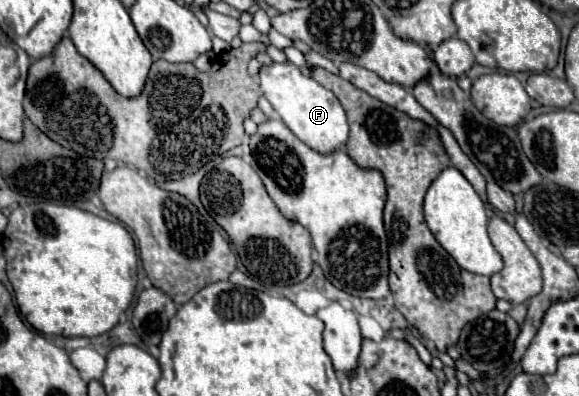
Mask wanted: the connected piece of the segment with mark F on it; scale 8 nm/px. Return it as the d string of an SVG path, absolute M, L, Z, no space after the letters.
M274 63L260 69L260 87L264 97L272 103L274 111L286 123L286 127L310 149L328 155L342 149L348 141L346 113L336 95L322 87L318 81L304 77L294 63Z

